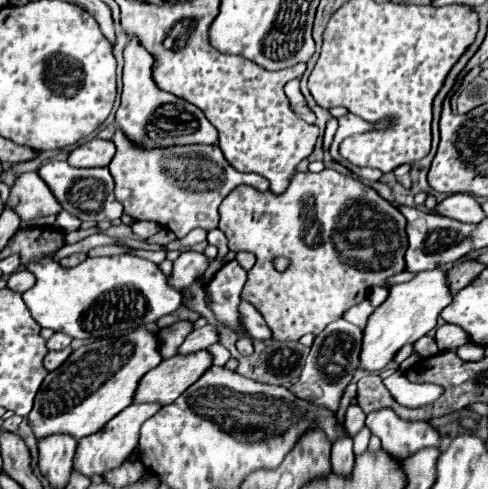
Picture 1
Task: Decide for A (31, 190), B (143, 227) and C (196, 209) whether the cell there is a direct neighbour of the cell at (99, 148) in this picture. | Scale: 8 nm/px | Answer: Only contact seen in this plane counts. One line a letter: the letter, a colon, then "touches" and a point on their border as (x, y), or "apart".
A: apart
B: apart
C: touches (114, 152)

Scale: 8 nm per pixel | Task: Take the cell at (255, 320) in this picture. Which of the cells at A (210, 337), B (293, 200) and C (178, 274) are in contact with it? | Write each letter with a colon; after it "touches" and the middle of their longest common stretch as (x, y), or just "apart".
A: apart
B: touches (261, 316)
C: apart

